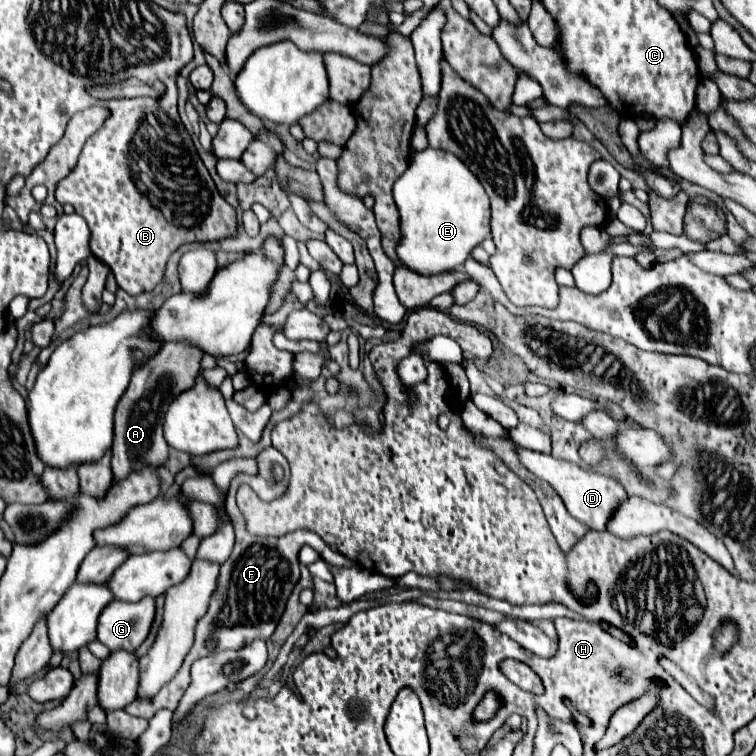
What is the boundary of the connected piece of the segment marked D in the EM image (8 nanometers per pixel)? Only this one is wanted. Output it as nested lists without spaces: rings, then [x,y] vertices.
[[[522,446],[516,448],[516,452],[518,452],[518,458],[520,458],[520,462],[526,470],[530,470],[534,476],[550,482],[552,486],[556,486],[556,492],[562,496],[562,500],[566,504],[566,510],[578,522],[586,524],[590,530],[604,530],[606,522],[612,516],[612,510],[616,510],[620,506],[620,502],[624,500],[624,496],[626,496],[624,488],[608,476],[584,470],[584,468],[580,468],[576,464],[570,464],[570,462],[554,460],[550,454],[540,454],[540,452],[522,448]]]

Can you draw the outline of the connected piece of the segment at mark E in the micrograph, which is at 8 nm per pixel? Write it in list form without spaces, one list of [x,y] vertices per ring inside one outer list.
[[[434,148],[420,150],[410,162],[408,170],[394,182],[394,200],[400,212],[400,240],[396,244],[396,258],[406,268],[432,276],[452,272],[466,262],[470,252],[490,234],[490,200],[478,178],[450,152]]]

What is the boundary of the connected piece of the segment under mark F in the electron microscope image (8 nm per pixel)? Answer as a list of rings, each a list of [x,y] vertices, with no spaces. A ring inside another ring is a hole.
[[[268,446],[264,448],[258,456],[256,456],[256,464],[258,464],[258,474],[256,476],[249,476],[248,474],[236,474],[230,482],[230,492],[228,492],[228,500],[226,500],[226,506],[228,506],[228,514],[234,522],[234,528],[236,528],[236,546],[230,554],[230,558],[220,566],[220,576],[218,576],[218,586],[212,594],[212,600],[210,600],[210,606],[206,610],[206,614],[198,620],[196,624],[196,638],[194,638],[194,646],[192,650],[188,652],[188,656],[184,658],[184,664],[182,668],[178,670],[178,674],[148,702],[148,700],[140,700],[136,698],[128,708],[126,712],[132,714],[132,716],[140,716],[140,718],[146,718],[150,720],[160,708],[168,708],[168,710],[176,710],[184,690],[188,688],[190,684],[190,664],[196,660],[196,658],[202,658],[202,656],[212,656],[216,652],[222,652],[222,650],[238,650],[238,648],[244,648],[246,644],[252,644],[256,638],[258,640],[268,640],[274,630],[276,630],[276,624],[286,608],[286,602],[288,602],[288,596],[294,588],[294,584],[298,582],[300,578],[300,572],[298,572],[298,552],[304,544],[316,548],[318,552],[322,552],[322,558],[326,562],[330,562],[332,566],[337,567],[352,567],[358,566],[356,561],[353,561],[344,555],[340,554],[336,550],[332,550],[320,536],[316,536],[314,532],[308,532],[308,530],[300,530],[300,532],[290,532],[288,536],[282,536],[282,538],[258,538],[258,536],[252,536],[246,532],[244,528],[244,518],[240,516],[240,510],[236,506],[236,490],[240,484],[280,484],[275,482],[274,476],[272,476],[272,464],[278,462],[284,466],[284,476],[288,474],[288,480],[290,477],[290,466],[287,459],[276,449],[274,446]],[[258,598],[266,598],[266,604],[264,604],[264,610],[258,608]]]

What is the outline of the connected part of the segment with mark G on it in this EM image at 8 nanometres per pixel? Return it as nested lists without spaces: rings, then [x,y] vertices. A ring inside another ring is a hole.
[[[146,596],[136,604],[112,600],[100,614],[98,640],[112,652],[134,652],[150,634],[156,616],[156,598]]]

